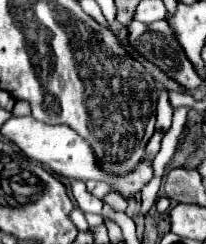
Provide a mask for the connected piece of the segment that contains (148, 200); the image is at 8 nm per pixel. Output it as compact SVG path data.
M153 178L147 186L143 186L141 194L143 194L143 202L141 202L141 214L147 216L151 212L151 208L155 206L155 200L157 200L157 192L159 192L159 186L161 186L161 178Z

